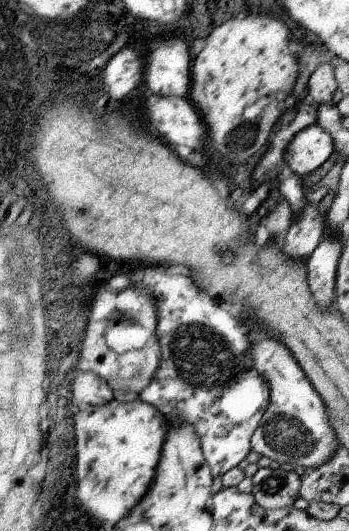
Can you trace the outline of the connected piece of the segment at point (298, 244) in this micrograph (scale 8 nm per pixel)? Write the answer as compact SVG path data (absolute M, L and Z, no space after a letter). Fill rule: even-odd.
M307 203L307 207L301 211L301 215L295 221L291 219L287 235L281 241L283 243L281 251L289 259L305 263L307 257L311 255L311 251L315 251L317 245L321 243L323 235L325 235L323 217L319 217L317 207L311 207L311 203Z

